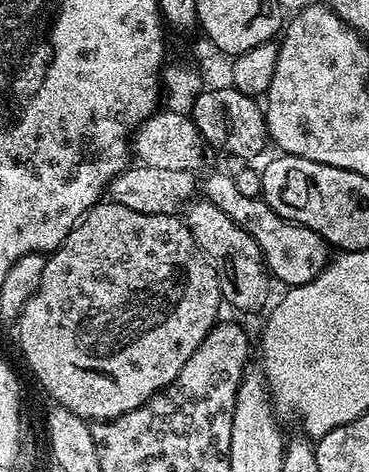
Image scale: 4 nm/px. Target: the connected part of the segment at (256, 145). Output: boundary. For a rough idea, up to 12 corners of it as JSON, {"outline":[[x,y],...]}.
{"outline":[[233,87],[204,88],[190,113],[204,146],[255,157],[267,114]]}

